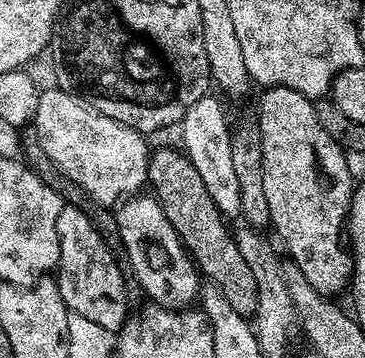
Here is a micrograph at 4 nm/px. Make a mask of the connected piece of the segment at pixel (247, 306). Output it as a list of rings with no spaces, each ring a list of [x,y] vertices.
[[[168,146],[161,150],[153,149],[148,155],[147,185],[156,189],[154,197],[166,212],[166,220],[170,220],[174,232],[178,232],[185,250],[203,277],[220,290],[222,296],[226,296],[234,312],[245,316],[255,315],[258,308],[258,284],[254,281],[254,275],[246,265],[242,252],[238,252],[233,231],[230,226],[228,230],[224,223],[227,222],[225,215],[221,214],[214,200],[210,200],[210,192],[206,192],[202,176],[198,176],[198,171],[194,164],[190,164],[183,149],[171,150]]]

